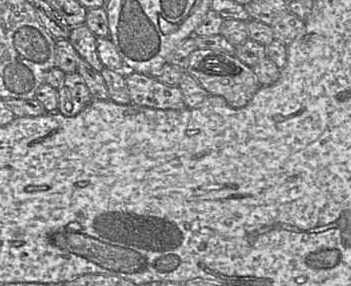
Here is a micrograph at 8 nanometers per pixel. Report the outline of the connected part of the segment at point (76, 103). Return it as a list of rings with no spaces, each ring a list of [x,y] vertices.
[[[75,71],[65,74],[59,89],[57,111],[66,117],[79,113],[91,100],[83,78]]]

